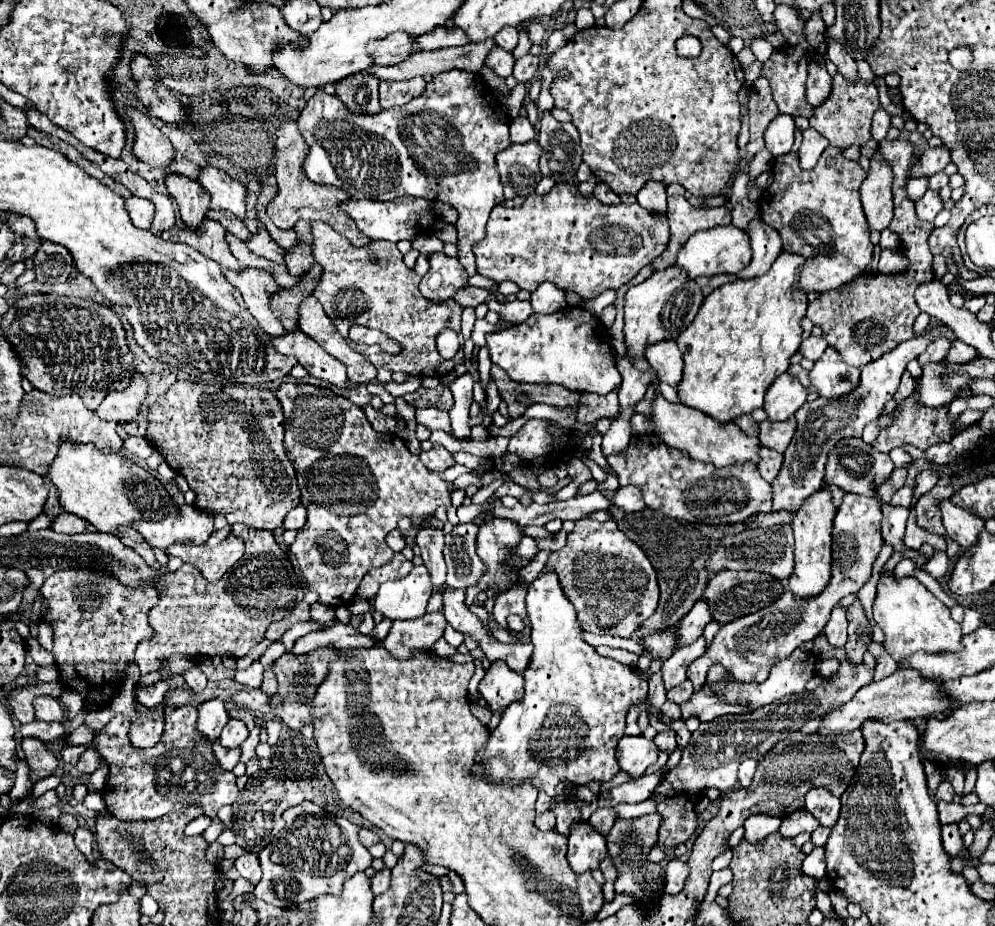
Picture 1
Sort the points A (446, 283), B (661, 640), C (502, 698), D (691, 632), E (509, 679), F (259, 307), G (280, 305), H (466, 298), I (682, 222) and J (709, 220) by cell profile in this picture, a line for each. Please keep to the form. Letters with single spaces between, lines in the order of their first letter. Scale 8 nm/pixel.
A
B
C E
D
F
G
H
I J

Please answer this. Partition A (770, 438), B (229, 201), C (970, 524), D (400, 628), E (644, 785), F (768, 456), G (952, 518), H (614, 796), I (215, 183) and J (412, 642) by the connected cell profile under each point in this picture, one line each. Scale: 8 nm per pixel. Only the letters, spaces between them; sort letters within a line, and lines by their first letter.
A
B I
C G
D J
E H
F

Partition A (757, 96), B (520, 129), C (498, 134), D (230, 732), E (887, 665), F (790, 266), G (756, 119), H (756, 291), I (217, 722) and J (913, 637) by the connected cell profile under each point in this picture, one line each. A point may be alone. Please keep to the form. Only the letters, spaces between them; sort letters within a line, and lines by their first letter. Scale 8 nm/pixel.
A G
B
C
D
E
F H
I
J

